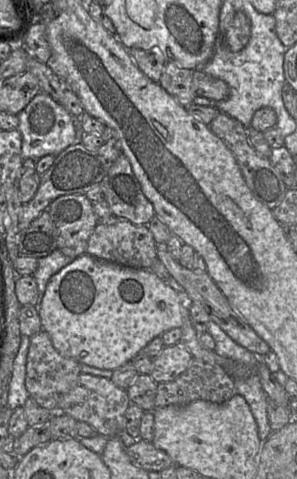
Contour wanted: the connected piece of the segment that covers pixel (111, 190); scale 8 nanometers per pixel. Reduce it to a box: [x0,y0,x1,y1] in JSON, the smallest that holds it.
[99,155,155,226]

